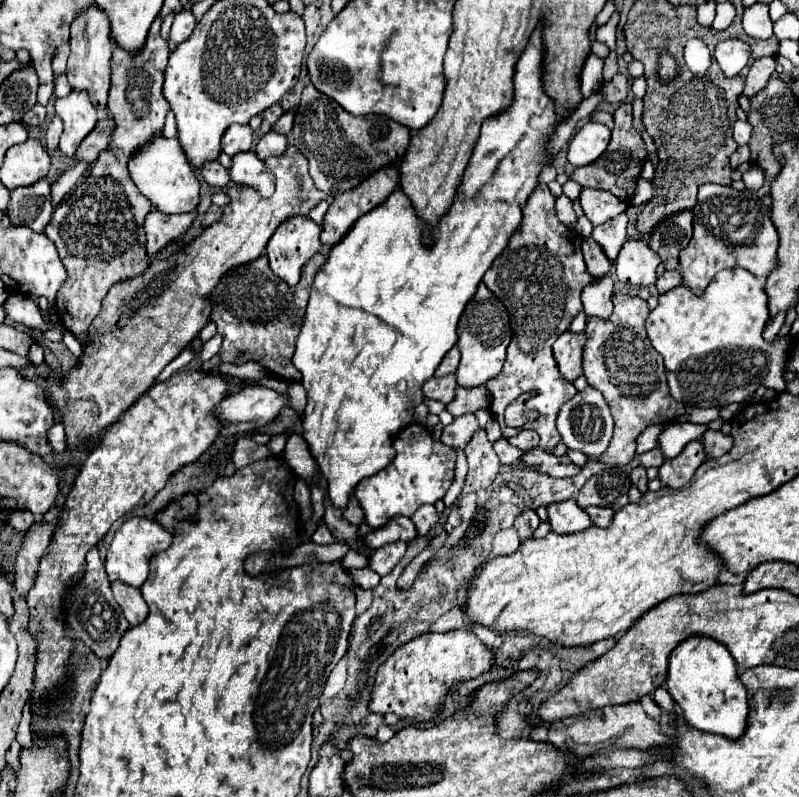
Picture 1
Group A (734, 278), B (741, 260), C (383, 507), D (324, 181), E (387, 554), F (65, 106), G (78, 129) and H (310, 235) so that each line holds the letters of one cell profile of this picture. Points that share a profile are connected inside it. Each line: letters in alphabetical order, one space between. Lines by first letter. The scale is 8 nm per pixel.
A
B
C
D
E
F G
H

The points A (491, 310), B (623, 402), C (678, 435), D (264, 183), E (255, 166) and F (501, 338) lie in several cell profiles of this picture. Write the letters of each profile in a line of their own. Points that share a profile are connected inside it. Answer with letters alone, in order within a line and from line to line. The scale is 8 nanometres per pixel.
A F
B
C
D E

